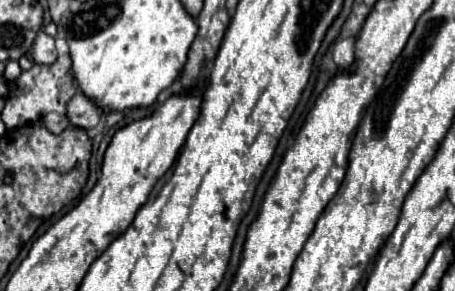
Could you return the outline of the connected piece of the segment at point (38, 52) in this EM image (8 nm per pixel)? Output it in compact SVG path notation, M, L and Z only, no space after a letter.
M43 30L37 32L37 38L33 42L33 62L39 64L51 64L57 58L57 50L55 50L55 40L51 36L47 36Z

